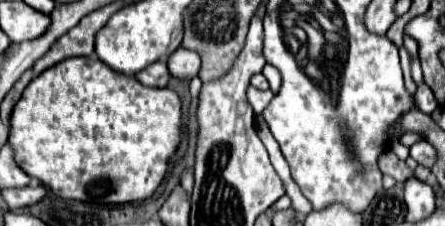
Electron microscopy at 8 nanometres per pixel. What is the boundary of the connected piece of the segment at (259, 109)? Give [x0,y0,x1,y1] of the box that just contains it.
[248,86,274,116]

